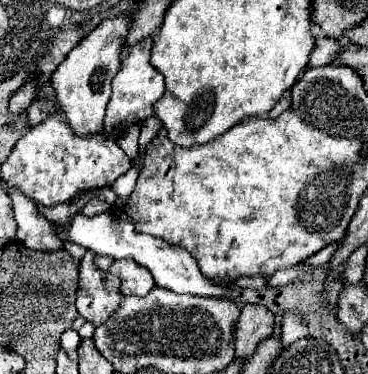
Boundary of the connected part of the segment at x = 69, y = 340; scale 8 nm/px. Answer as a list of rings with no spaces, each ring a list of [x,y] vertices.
[[[73,328],[65,330],[63,336],[61,336],[61,348],[63,348],[65,352],[77,350],[77,348],[79,348],[79,342],[81,342],[81,338],[79,338],[79,334],[77,334]]]

